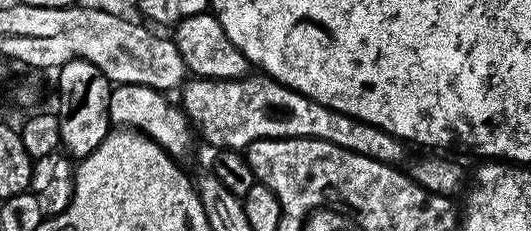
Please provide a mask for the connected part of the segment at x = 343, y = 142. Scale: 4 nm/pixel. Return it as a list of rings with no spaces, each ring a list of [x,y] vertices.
[[[251,73],[242,79],[195,77],[182,86],[182,93],[181,108],[188,116],[190,124],[200,138],[202,135],[218,150],[243,151],[255,140],[268,138],[311,138],[331,141],[340,148],[351,149],[351,153],[363,153],[363,157],[378,159],[396,168],[400,168],[406,162],[406,144],[391,133],[359,117],[351,117],[319,105],[313,99],[283,86],[263,73]]]

